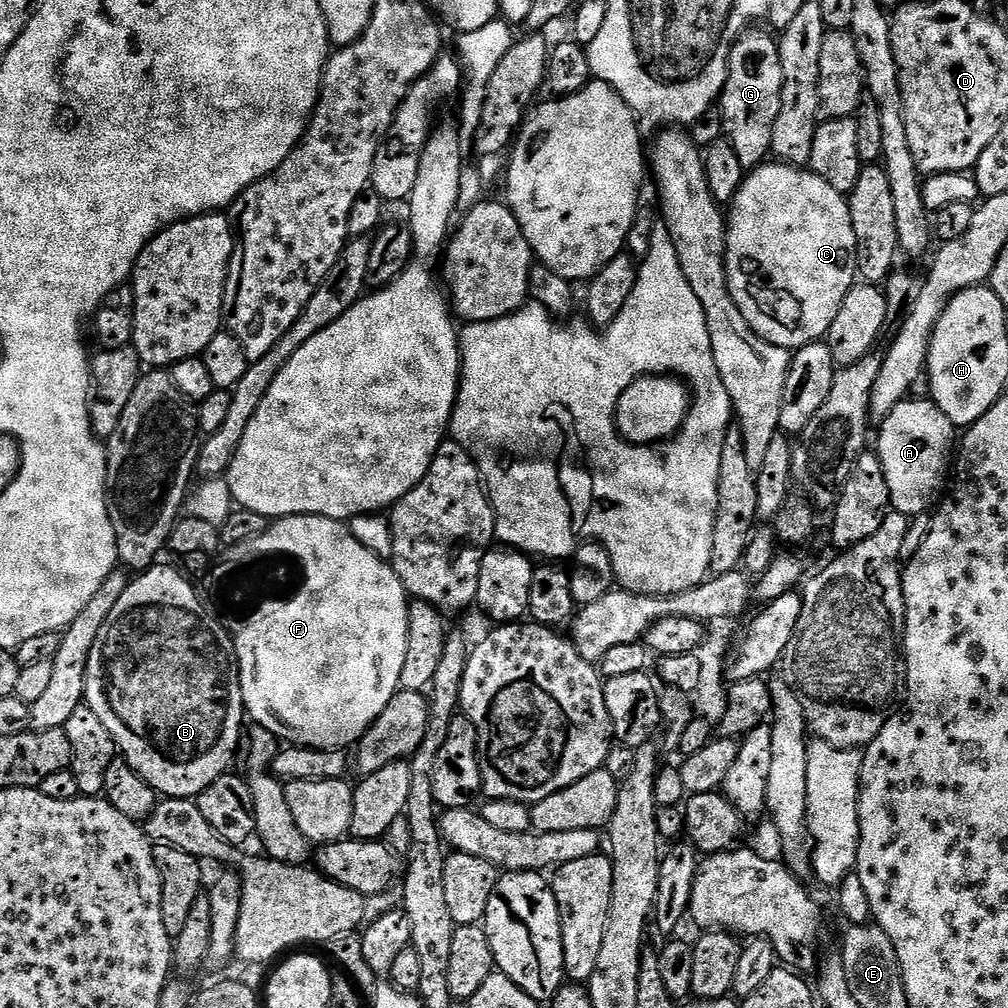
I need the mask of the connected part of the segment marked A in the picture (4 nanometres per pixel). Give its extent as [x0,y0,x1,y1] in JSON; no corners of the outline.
[878,398,958,518]

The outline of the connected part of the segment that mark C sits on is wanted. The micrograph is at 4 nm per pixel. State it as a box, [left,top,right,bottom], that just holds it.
[726,162,858,350]

